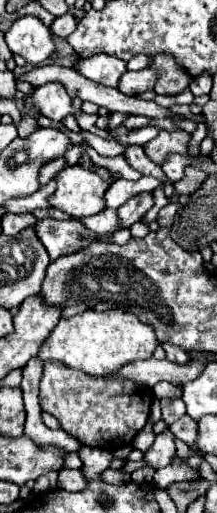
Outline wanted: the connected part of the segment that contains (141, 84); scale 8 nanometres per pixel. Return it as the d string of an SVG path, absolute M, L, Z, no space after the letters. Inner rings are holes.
M146 67L146 69L140 69L140 71L126 71L120 77L118 89L124 95L142 95L144 91L154 89L154 83L156 83L156 75L150 67Z

